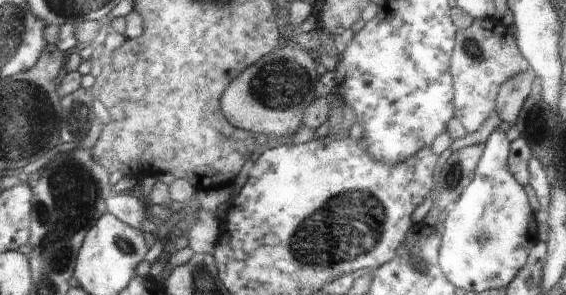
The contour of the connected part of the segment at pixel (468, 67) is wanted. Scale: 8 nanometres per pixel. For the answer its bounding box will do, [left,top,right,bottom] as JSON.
[450,17,530,134]

